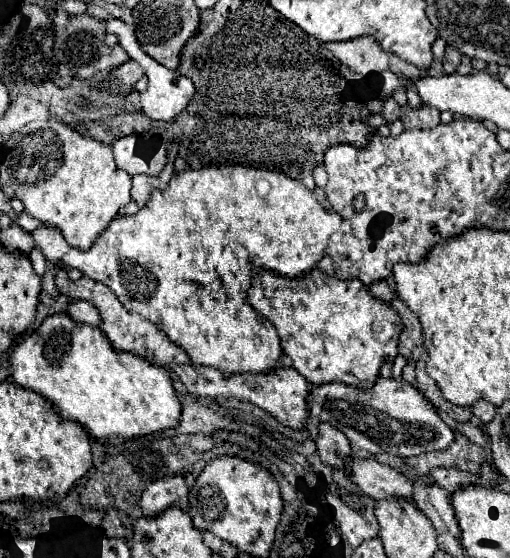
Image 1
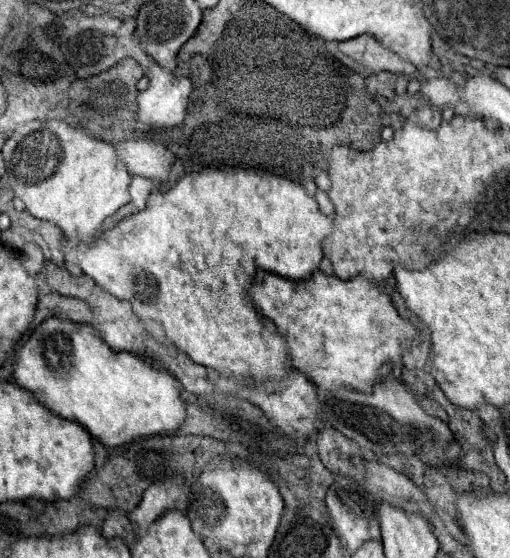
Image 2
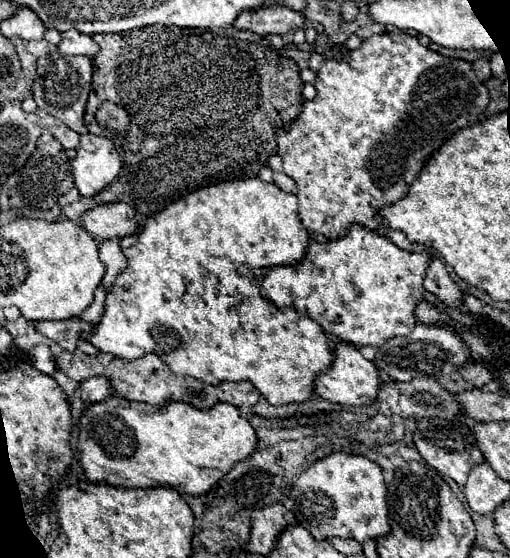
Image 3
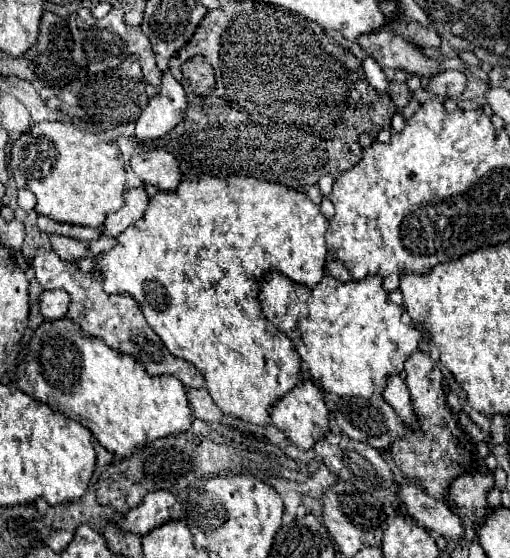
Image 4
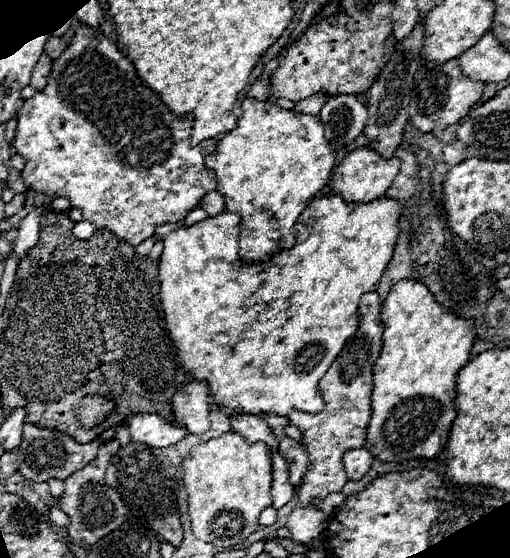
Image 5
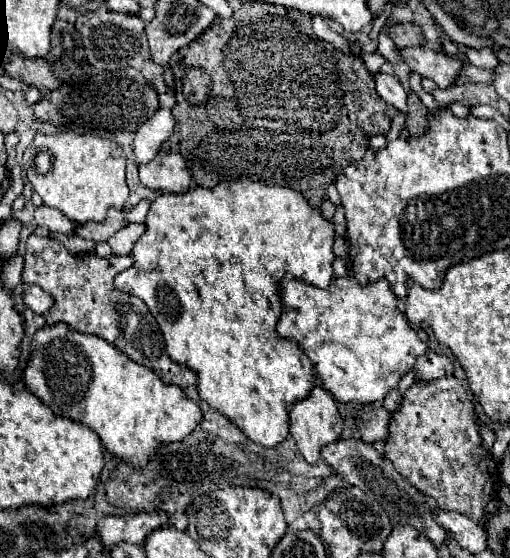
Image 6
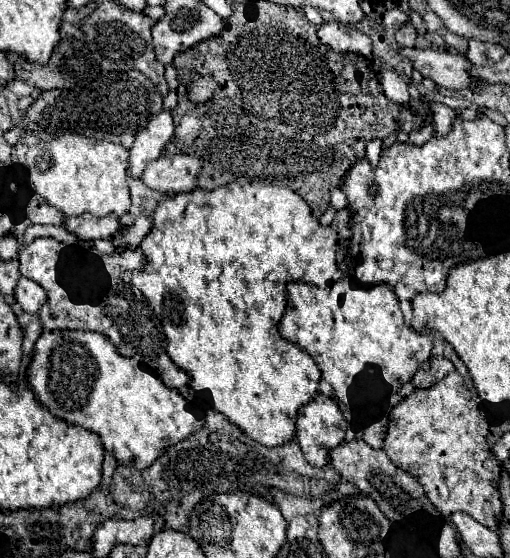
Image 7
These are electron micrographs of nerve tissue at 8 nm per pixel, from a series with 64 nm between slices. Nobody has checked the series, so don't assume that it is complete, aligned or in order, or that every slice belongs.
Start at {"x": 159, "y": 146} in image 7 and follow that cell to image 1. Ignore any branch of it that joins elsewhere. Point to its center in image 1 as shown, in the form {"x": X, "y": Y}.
{"x": 169, "y": 93}

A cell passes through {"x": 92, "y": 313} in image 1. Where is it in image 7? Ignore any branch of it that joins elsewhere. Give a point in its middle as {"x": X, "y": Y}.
{"x": 31, "y": 297}

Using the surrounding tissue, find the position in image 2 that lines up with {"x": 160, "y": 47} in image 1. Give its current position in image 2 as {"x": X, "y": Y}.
{"x": 160, "y": 47}

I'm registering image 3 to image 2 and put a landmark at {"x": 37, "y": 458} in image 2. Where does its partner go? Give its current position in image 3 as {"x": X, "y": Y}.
{"x": 139, "y": 536}

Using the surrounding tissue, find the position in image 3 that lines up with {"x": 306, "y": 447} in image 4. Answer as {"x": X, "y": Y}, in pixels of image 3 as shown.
{"x": 375, "y": 407}

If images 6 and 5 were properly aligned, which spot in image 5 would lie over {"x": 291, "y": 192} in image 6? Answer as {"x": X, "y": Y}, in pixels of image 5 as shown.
{"x": 161, "y": 279}

